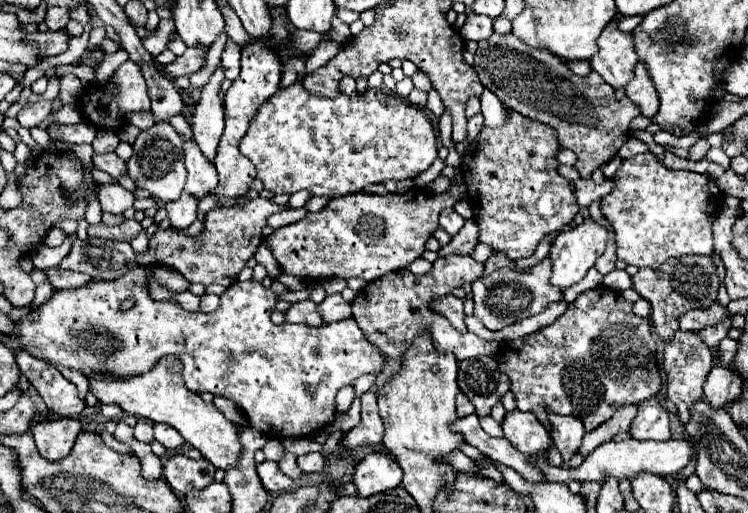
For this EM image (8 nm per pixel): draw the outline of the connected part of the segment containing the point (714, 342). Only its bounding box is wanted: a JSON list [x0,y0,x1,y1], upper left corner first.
[699,318,731,348]

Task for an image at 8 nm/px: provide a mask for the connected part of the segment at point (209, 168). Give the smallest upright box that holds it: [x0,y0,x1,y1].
[183,138,217,198]

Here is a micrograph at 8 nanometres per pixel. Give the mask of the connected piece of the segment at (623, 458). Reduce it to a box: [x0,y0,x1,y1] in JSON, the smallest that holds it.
[533,440,695,482]

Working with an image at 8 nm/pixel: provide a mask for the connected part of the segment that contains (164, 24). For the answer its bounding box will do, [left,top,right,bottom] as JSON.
[141,18,175,56]

